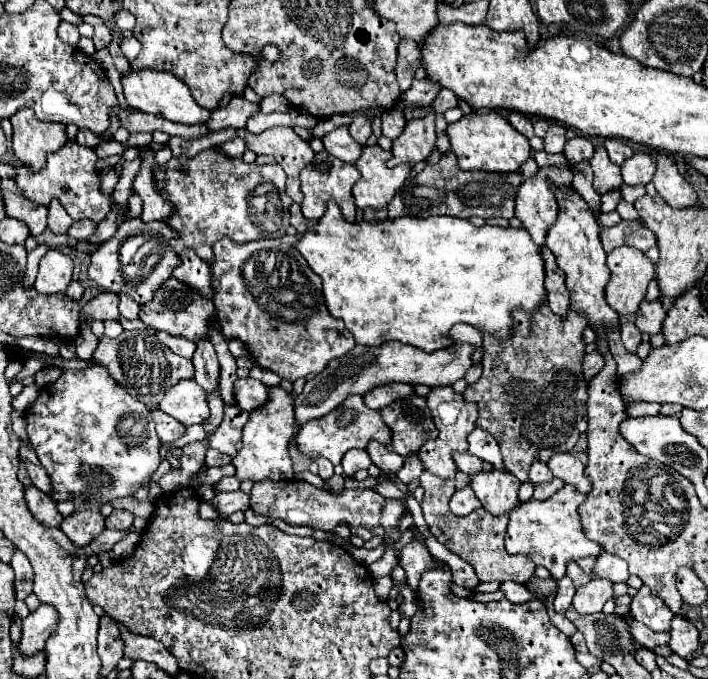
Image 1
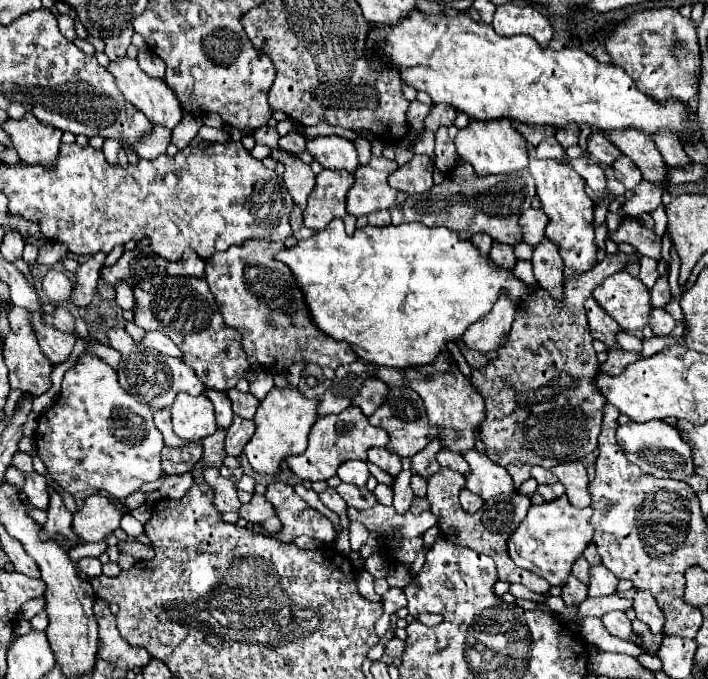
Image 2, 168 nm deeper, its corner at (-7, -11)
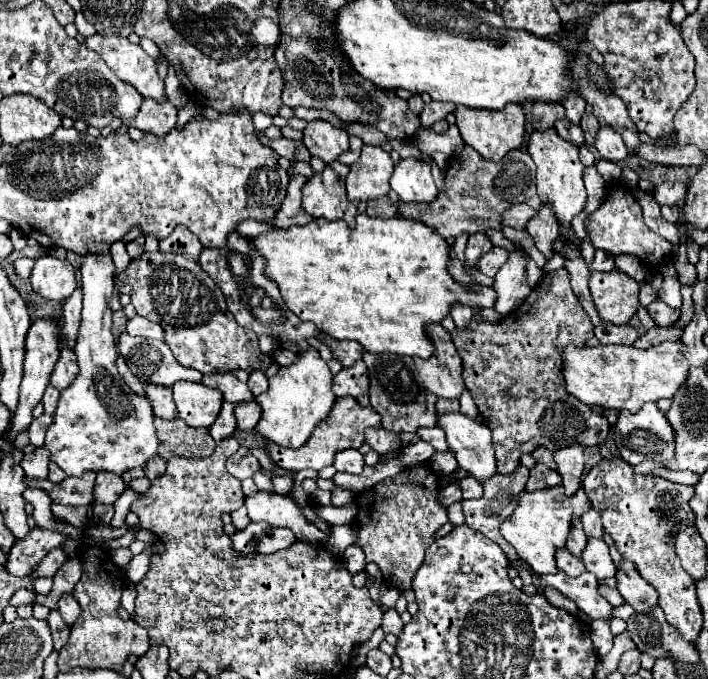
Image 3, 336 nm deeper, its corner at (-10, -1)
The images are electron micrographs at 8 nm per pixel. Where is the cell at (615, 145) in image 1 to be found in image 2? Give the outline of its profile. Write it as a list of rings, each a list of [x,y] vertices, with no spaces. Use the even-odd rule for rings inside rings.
[[[594,131],[590,135],[588,149],[590,149],[592,157],[596,157],[600,163],[606,163],[606,165],[614,165],[614,161],[622,157],[620,149],[606,135],[600,135],[600,131]]]

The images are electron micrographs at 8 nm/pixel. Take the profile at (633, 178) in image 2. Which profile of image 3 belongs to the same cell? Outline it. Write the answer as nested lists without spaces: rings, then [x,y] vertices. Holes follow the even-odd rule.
[[[601,127],[599,133],[595,135],[595,149],[603,159],[609,159],[613,163],[621,163],[629,157],[627,147],[623,143],[623,139],[619,137],[619,133],[615,133],[613,129]]]

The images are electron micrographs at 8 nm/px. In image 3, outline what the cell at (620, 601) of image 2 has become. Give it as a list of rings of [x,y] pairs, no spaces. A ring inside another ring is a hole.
[[[599,587],[599,593],[613,605],[613,607],[617,607],[617,605],[623,605],[625,601],[623,601],[623,597],[621,597],[621,593],[615,589],[615,587]]]

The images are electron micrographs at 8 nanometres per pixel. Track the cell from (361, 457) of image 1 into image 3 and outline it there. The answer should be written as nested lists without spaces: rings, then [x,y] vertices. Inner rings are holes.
[[[347,449],[347,451],[339,451],[335,455],[333,467],[337,471],[345,471],[345,473],[361,473],[365,463],[363,463],[363,455],[357,449]]]

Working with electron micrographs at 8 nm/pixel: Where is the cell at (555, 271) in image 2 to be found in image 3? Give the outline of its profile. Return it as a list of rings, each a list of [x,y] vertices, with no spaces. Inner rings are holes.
[[[541,203],[541,207],[537,209],[537,213],[527,221],[525,231],[533,237],[537,249],[545,255],[545,259],[551,259],[551,241],[555,241],[555,237],[559,235],[559,225],[557,225],[557,217],[551,209],[551,205]]]

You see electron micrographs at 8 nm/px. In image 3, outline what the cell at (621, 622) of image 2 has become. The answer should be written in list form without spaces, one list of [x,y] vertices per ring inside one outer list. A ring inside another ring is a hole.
[[[557,571],[555,575],[533,575],[533,585],[539,591],[543,591],[545,587],[555,587],[557,591],[573,599],[579,609],[591,619],[613,617],[613,607],[607,603],[605,597],[599,595],[598,579],[589,571],[579,577],[567,577],[563,571]]]

